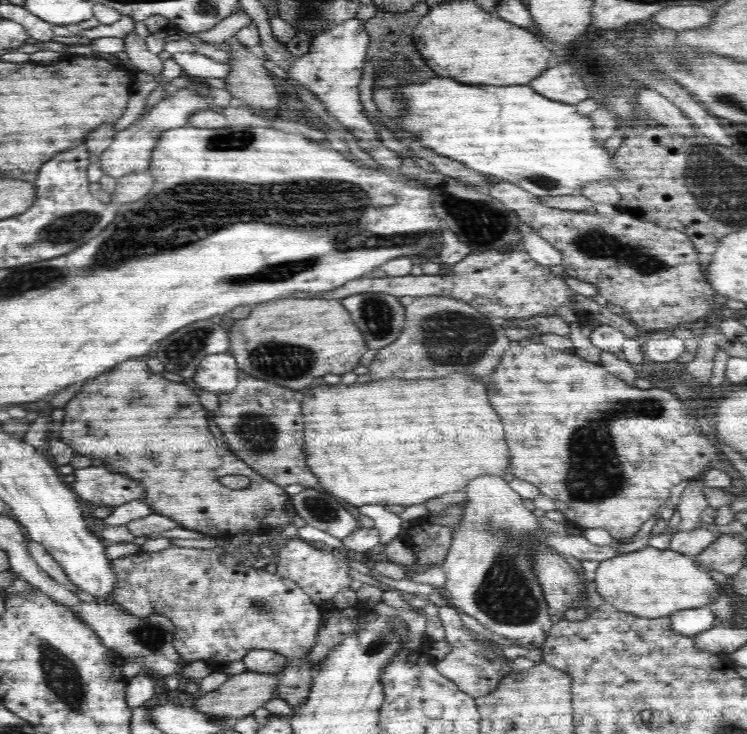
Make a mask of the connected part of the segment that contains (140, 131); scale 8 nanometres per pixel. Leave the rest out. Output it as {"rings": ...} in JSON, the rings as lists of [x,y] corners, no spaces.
{"rings":[[[197,79],[194,80],[192,88],[176,89],[172,96],[160,100],[156,106],[152,106],[150,110],[143,112],[142,118],[136,120],[130,128],[118,132],[112,138],[110,146],[98,158],[103,174],[117,179],[133,172],[148,170],[150,157],[157,146],[161,132],[190,125],[189,116],[192,113],[208,110],[213,106],[212,97],[208,95],[208,87],[201,84]]]}

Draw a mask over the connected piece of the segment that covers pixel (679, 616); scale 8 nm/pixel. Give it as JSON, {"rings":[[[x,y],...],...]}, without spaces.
{"rings":[[[709,606],[679,610],[670,615],[672,629],[677,634],[698,635],[700,632],[713,628],[717,623],[717,616]]]}

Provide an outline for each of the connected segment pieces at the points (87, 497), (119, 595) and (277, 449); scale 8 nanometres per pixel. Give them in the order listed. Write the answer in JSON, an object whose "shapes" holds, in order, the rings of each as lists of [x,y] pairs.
{"shapes":[[[[104,464],[76,469],[75,481],[70,488],[84,501],[100,507],[120,507],[134,500],[146,498],[146,491],[139,482]]],[[[172,546],[162,552],[141,551],[114,560],[113,568],[118,586],[110,596],[112,602],[136,618],[152,614],[170,618],[175,627],[173,645],[182,660],[223,664],[242,660],[250,650],[272,650],[286,657],[284,683],[278,686],[276,696],[286,700],[291,708],[301,705],[308,698],[315,674],[309,652],[318,638],[323,619],[322,608],[312,602],[311,596],[298,583],[267,572],[264,568],[243,567],[208,548],[200,550]]],[[[239,372],[237,387],[232,392],[217,393],[220,408],[216,410],[214,422],[216,426],[222,430],[224,440],[227,442],[229,449],[234,452],[240,460],[259,472],[263,477],[272,481],[280,487],[287,487],[298,484],[305,488],[322,490],[318,478],[308,470],[306,466],[306,458],[302,452],[302,430],[305,429],[304,418],[302,418],[302,410],[300,400],[304,398],[300,392],[296,390],[286,390],[282,386],[252,378],[245,372]]]]}

